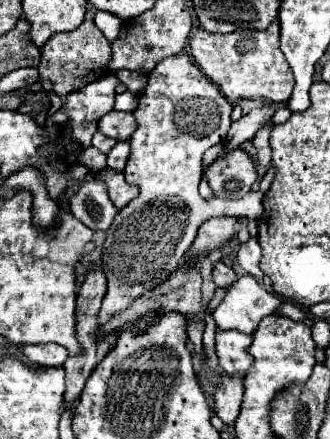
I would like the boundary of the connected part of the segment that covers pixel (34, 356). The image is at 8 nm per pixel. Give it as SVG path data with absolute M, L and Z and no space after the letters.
M29 344L23 346L23 354L31 364L43 368L55 368L67 360L67 350L59 344Z

